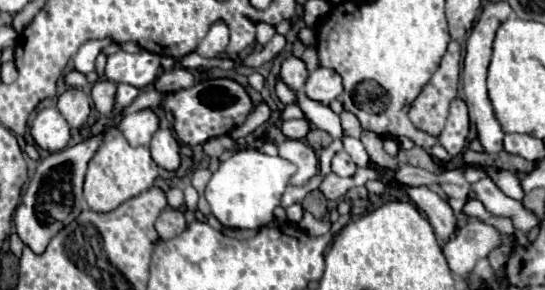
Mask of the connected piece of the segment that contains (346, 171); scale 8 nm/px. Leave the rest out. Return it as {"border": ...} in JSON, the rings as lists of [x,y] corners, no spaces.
{"border":[[[340,151],[340,153],[336,153],[334,159],[332,159],[332,171],[334,171],[336,175],[340,175],[340,177],[352,177],[354,171],[356,171],[356,165],[354,165],[354,161],[350,159],[348,153]]]}

